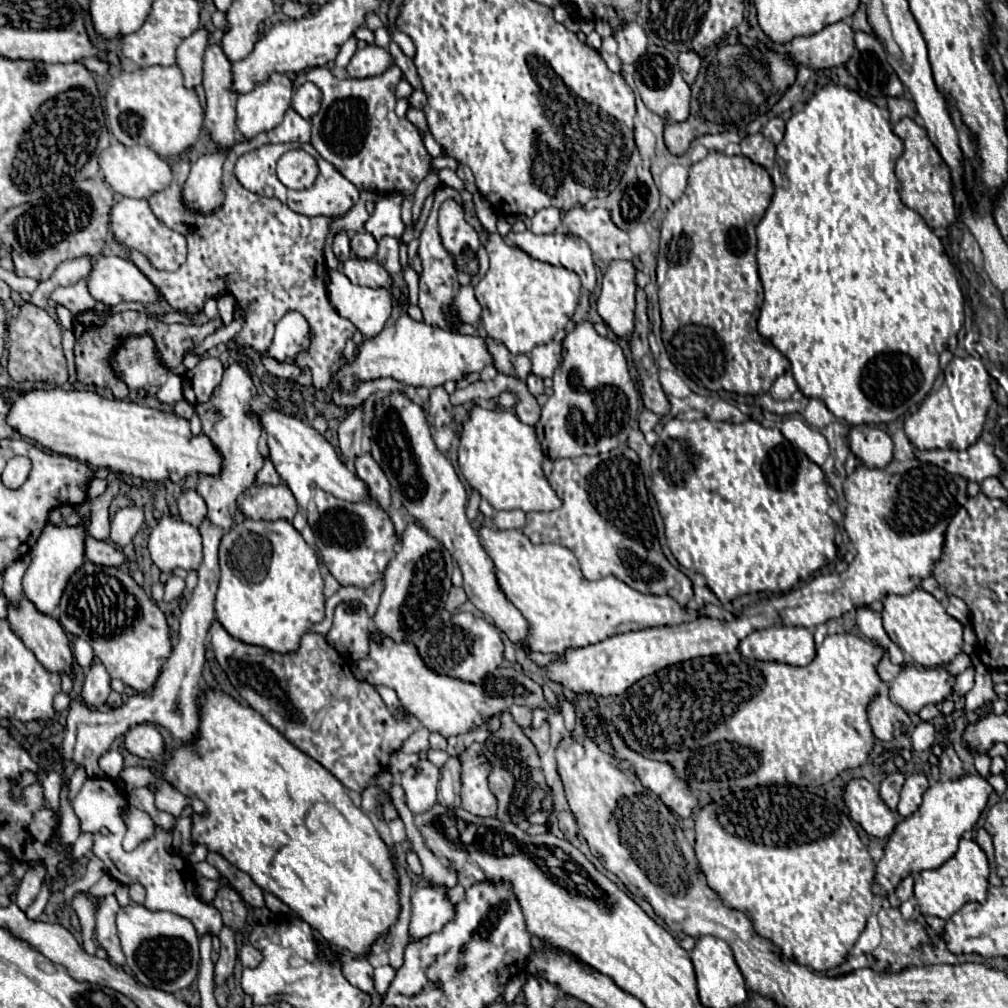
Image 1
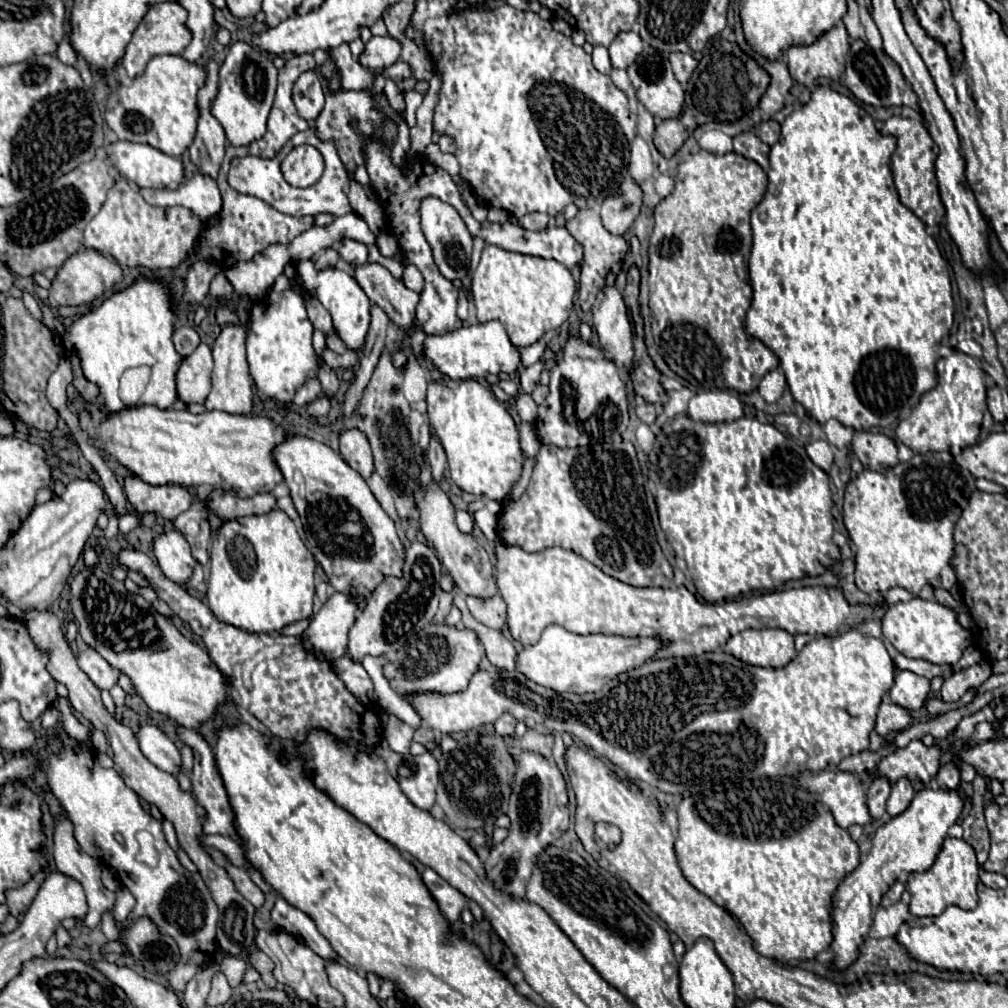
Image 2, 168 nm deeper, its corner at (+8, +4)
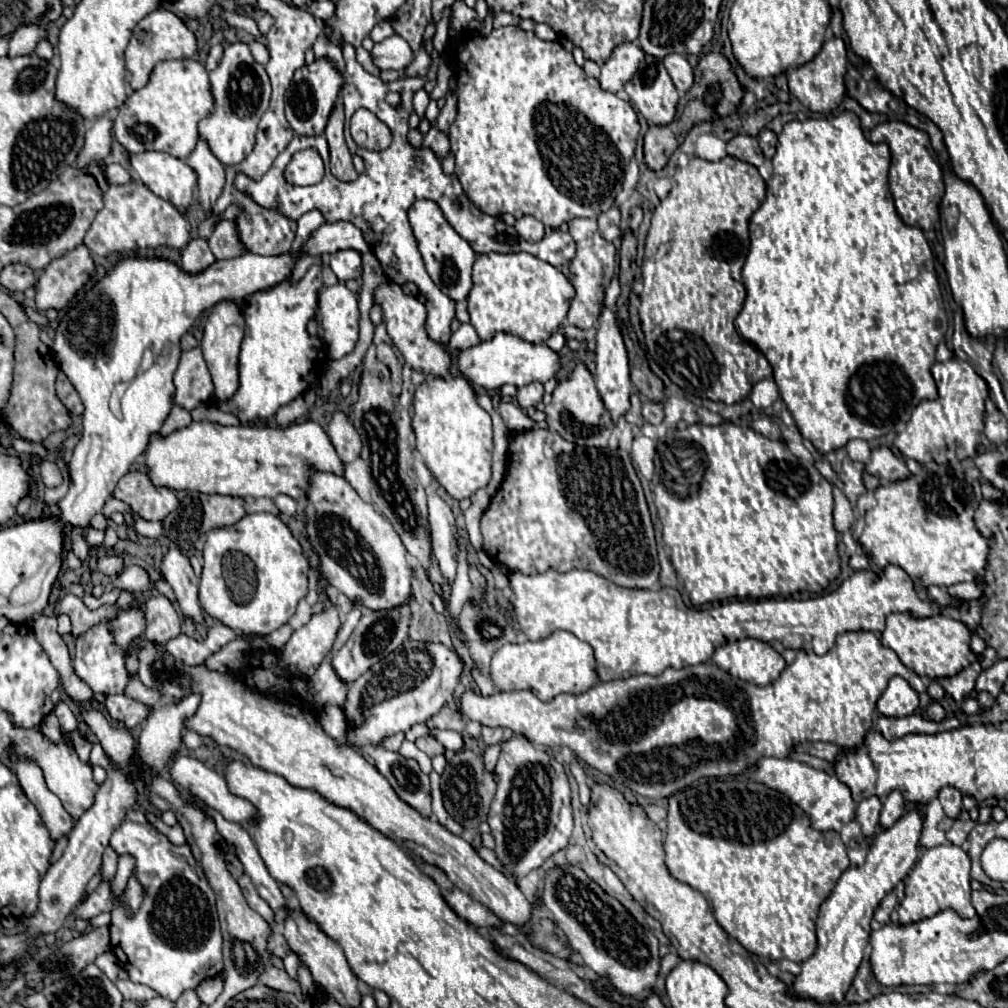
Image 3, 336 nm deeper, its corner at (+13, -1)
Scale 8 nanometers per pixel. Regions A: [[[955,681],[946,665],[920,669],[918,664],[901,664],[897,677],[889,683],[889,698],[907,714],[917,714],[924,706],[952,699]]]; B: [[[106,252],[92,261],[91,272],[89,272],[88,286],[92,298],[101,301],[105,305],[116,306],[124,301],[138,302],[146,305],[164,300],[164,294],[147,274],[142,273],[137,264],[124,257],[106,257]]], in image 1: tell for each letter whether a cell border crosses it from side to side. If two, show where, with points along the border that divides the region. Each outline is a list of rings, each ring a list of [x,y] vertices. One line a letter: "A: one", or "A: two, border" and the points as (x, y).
A: one
B: one

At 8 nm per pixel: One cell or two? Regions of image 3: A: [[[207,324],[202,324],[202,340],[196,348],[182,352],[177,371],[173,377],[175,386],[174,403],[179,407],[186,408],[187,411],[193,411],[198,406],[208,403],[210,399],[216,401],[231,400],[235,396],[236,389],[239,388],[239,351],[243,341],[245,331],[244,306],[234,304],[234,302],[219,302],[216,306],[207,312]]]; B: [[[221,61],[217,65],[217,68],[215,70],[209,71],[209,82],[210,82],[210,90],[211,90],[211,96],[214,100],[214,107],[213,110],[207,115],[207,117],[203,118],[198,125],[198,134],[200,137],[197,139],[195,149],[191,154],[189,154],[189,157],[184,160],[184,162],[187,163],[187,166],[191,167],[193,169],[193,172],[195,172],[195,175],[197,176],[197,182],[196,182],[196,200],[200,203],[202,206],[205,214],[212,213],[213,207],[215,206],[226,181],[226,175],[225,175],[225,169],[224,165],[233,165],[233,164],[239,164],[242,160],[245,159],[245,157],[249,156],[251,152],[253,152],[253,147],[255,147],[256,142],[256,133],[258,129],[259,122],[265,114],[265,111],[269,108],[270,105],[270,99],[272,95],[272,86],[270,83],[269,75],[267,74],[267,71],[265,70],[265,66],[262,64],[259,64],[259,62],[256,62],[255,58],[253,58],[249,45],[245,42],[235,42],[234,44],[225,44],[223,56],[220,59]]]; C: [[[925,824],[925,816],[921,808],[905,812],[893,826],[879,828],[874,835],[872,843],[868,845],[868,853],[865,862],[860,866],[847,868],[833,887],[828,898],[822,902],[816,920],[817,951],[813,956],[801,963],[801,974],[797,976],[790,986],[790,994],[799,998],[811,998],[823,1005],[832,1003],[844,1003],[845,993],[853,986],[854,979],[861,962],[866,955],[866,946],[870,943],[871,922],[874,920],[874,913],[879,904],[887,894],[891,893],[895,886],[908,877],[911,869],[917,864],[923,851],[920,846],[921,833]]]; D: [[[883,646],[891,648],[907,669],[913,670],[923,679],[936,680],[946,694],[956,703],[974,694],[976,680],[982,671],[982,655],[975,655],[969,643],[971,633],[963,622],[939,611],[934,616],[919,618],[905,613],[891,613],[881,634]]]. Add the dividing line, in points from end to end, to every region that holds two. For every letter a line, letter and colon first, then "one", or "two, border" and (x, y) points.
A: two, border (199, 344), (211, 378), (213, 387), (212, 398)
B: two, border (200, 137), (206, 141), (210, 151), (223, 165)
C: one
D: two, border (979, 661), (973, 660), (956, 673), (935, 679)

